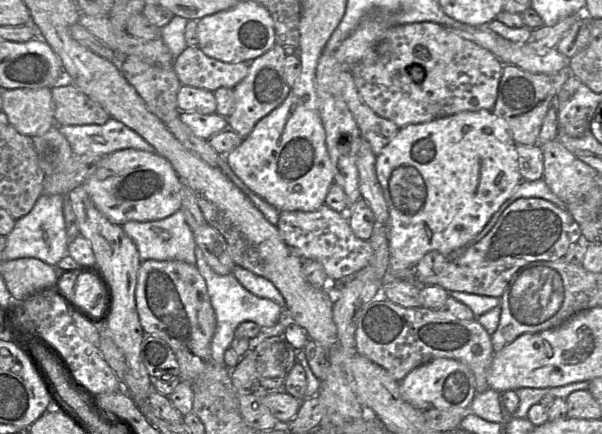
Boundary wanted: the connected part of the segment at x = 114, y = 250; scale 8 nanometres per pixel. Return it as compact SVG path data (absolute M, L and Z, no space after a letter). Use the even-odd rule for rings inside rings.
M82 185L71 190L68 198L76 215L79 234L88 240L95 255L96 265L102 270L111 289L112 306L110 315L104 325L108 335L121 349L128 363L127 393L136 404L146 403L153 391L153 378L149 375L141 357L144 330L139 321L135 300L138 272L141 264L138 249L134 241L126 235L121 225L112 222L96 208Z

